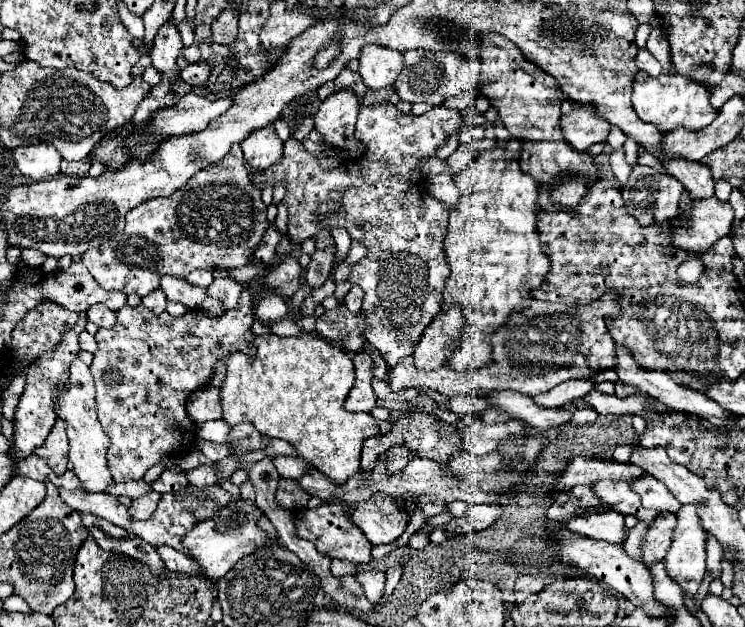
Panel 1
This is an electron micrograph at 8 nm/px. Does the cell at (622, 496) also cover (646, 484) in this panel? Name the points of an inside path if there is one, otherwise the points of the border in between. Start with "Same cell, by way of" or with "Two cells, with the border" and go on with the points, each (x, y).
Two cells, with the border (627, 481), (628, 486), (630, 486), (630, 488), (639, 496), (639, 501), (641, 501), (642, 506), (644, 506), (644, 508), (659, 511)

